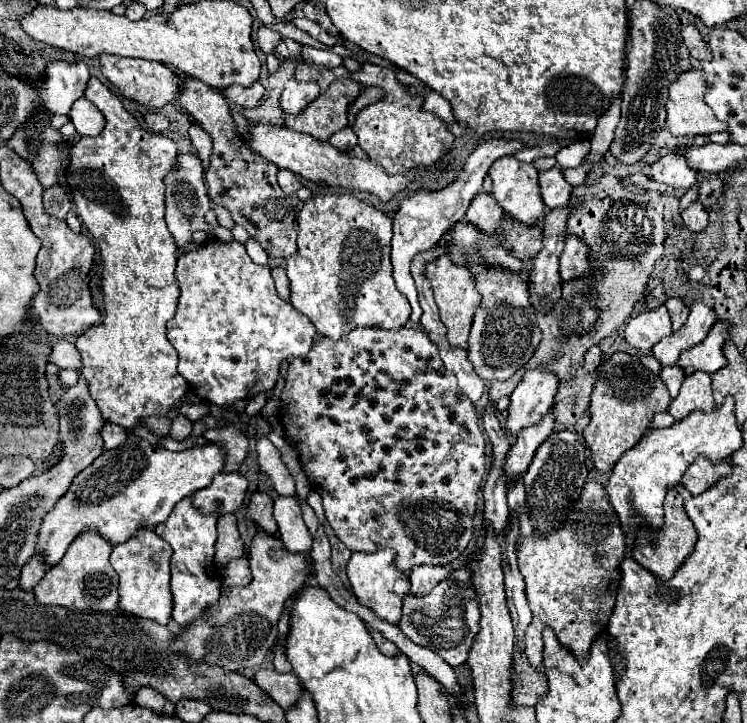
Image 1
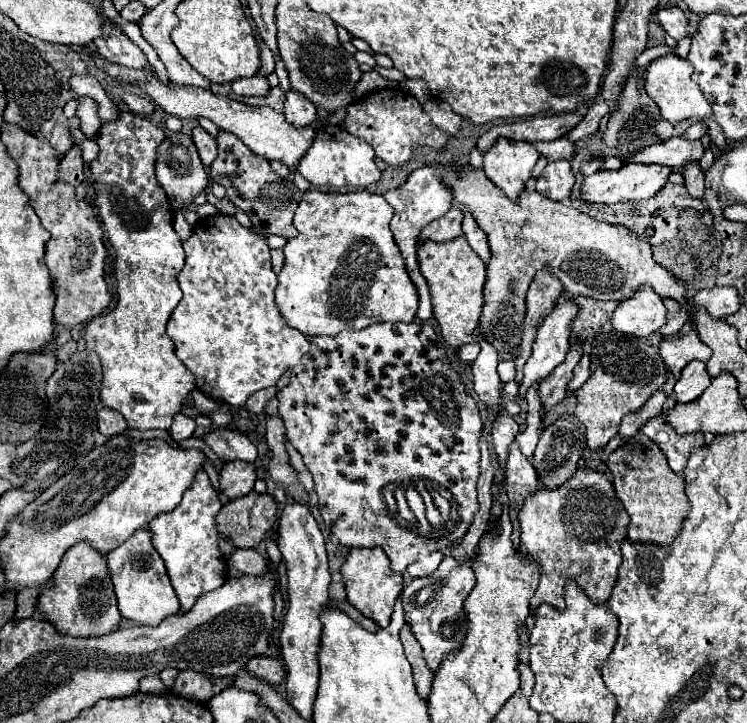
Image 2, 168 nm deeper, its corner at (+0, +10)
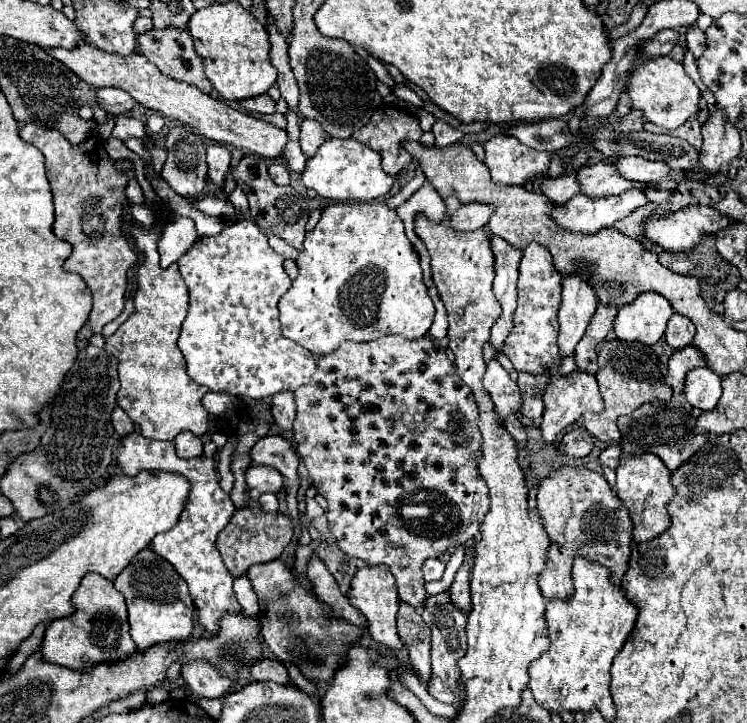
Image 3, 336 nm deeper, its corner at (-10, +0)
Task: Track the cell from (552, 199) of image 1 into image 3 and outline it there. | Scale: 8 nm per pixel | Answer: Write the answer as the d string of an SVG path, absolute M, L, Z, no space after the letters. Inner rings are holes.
M566 171L566 175L560 175L556 179L544 179L544 183L542 183L540 189L556 205L564 205L574 195L580 193L580 183L576 179L576 171Z

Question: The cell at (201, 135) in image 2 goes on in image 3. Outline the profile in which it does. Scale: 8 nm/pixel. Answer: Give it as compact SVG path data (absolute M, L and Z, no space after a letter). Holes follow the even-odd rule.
M214 143L206 147L206 155L208 155L208 177L222 187L224 185L224 177L230 171L230 149Z

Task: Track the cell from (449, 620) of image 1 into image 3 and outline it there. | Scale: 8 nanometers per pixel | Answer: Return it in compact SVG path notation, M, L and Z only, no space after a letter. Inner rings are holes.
M448 591L430 595L424 603L426 605L420 607L418 611L420 611L422 619L430 625L430 631L432 631L432 677L430 677L428 691L442 703L458 703L458 699L462 699L462 691L458 689L456 661L458 661L458 657L462 657L466 653L466 629L464 627L466 627L468 615L450 601Z

